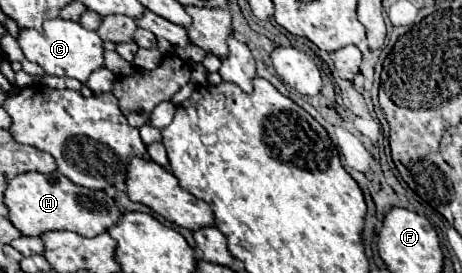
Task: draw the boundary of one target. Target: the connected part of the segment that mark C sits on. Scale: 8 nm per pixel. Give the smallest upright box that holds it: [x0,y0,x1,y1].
[19,18,103,84]

